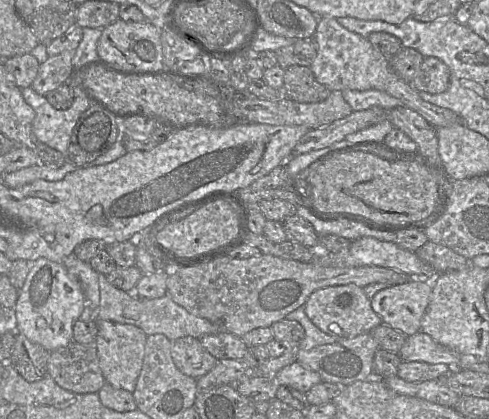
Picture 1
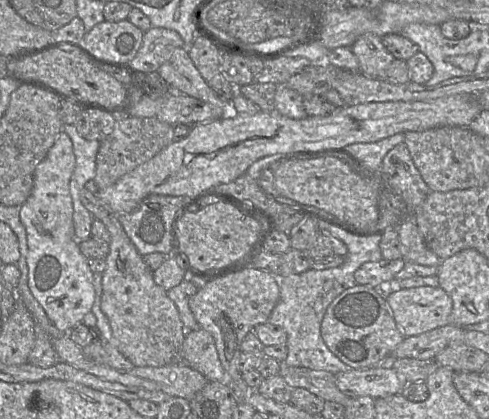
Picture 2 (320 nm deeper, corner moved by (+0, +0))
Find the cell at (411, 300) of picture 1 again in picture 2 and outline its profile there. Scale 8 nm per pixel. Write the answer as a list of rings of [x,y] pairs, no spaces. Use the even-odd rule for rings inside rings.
[[[440,286],[393,288],[386,301],[405,337],[450,324],[452,299]]]

